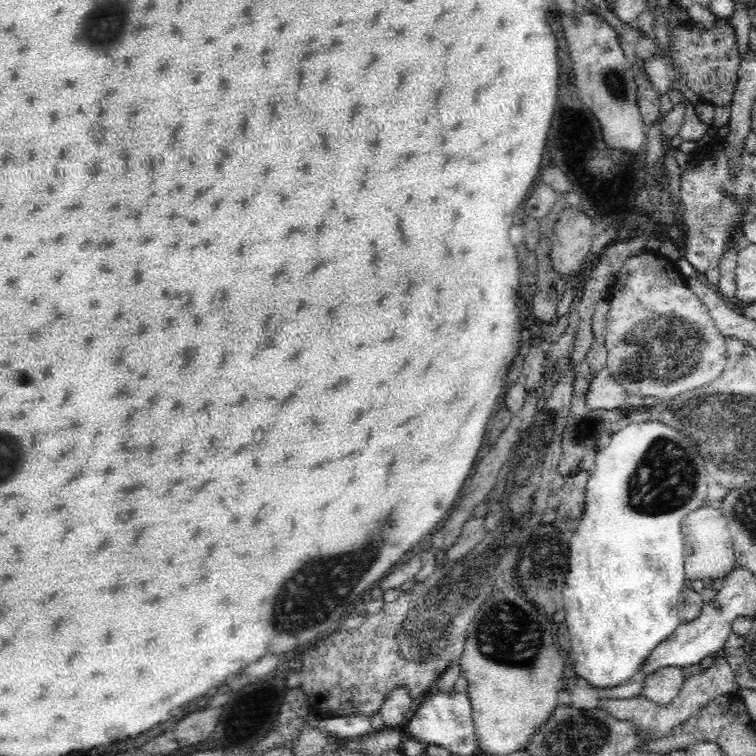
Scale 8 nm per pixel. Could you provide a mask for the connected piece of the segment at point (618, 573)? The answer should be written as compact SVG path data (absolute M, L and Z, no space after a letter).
M646 420L642 424L636 422L628 422L620 432L616 432L610 440L610 444L596 452L596 470L588 480L588 488L586 488L586 502L584 502L584 518L578 526L578 532L572 536L570 540L570 568L568 568L568 576L566 576L566 586L564 586L564 616L566 616L566 624L570 630L570 644L566 646L566 652L570 656L570 660L574 660L574 672L578 678L584 678L590 682L590 686L594 688L614 688L614 686L622 686L628 680L632 680L646 664L646 660L650 658L650 654L664 644L674 632L676 628L682 624L678 618L678 598L684 590L684 582L686 578L686 560L684 560L684 550L686 550L686 540L682 534L682 522L688 516L688 512L694 512L702 506L708 506L708 490L710 490L710 474L708 474L708 464L704 464L706 460L696 452L696 448L690 446L690 442L676 432L674 428L668 428L664 424L656 424L652 420Z

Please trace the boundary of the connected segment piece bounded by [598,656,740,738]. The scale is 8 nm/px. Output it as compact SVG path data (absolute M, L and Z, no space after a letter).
M718 658L714 660L714 664L708 668L708 670L702 670L698 672L696 676L690 676L690 678L684 678L684 684L678 692L678 696L662 706L662 704L656 704L654 700L650 698L632 698L632 700L624 700L624 698L604 698L598 702L598 706L602 710L606 710L610 716L618 718L620 722L628 722L628 724L634 724L634 728L640 730L640 736L650 736L652 738L660 738L660 736L668 736L668 732L686 722L690 716L694 716L696 712L700 712L706 704L710 704L716 696L724 696L724 694L738 694L740 690L740 684L736 682L736 674L730 666L730 662L724 658Z

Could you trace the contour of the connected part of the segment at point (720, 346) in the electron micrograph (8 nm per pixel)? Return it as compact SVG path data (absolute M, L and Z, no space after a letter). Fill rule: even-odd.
M642 252L642 254L638 254L638 256L632 256L632 258L628 258L628 260L624 262L622 270L618 272L618 280L616 280L614 288L612 288L614 294L612 294L612 300L610 300L610 304L608 304L610 308L608 308L608 324L606 324L606 348L608 348L608 368L610 368L610 374L626 388L628 396L644 396L644 398L646 398L646 396L652 396L652 398L658 398L658 400L662 400L664 404L668 404L668 402L672 402L676 396L680 396L680 394L684 394L684 392L692 392L692 390L696 390L696 388L700 388L700 386L706 386L706 384L714 382L714 380L720 378L720 374L724 372L724 368L726 368L726 338L718 332L718 328L716 328L716 324L714 324L708 308L688 290L686 282L688 282L688 278L684 278L684 276L678 272L676 262L670 260L670 258L666 258L666 256L662 256L660 252L656 252L656 254Z

